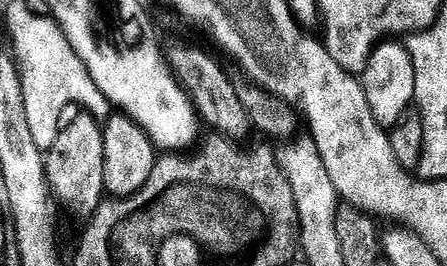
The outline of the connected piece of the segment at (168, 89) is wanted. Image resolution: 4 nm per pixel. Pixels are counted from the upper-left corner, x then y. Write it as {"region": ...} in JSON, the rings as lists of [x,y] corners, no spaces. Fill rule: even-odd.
{"region":[[[115,37],[107,38],[71,38],[69,40],[78,58],[84,62],[90,78],[98,86],[115,109],[129,115],[134,122],[144,128],[146,134],[157,149],[164,152],[185,151],[199,137],[198,112],[190,97],[177,82],[170,67],[166,65],[165,55],[156,56],[152,52],[124,52]]]}

